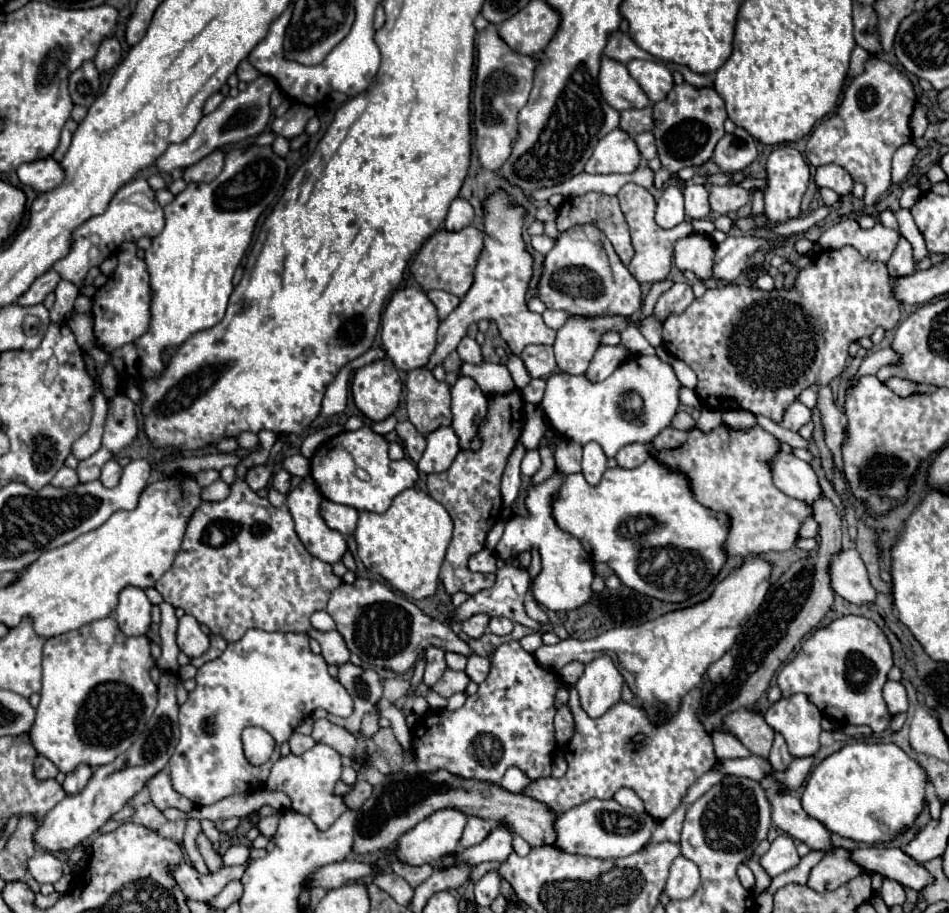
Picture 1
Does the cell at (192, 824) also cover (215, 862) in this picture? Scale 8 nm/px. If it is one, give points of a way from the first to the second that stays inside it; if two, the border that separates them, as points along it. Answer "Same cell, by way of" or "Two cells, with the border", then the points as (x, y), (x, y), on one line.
Two cells, with the border (202, 832), (197, 837), (196, 844), (210, 872)

